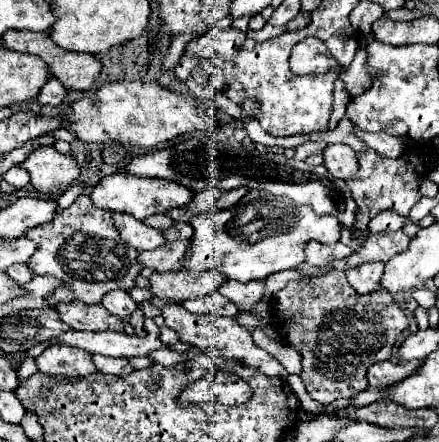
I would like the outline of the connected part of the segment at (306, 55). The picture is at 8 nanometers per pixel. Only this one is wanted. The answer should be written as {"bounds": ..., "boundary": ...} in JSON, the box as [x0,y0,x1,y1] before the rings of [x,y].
{"bounds":[290,38,338,76],"boundary":[[[306,38],[298,42],[292,50],[290,68],[294,74],[302,76],[316,76],[330,72],[330,64],[338,64],[322,40],[318,38]]]}

